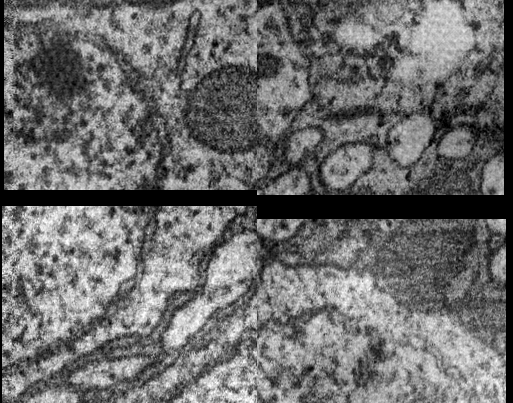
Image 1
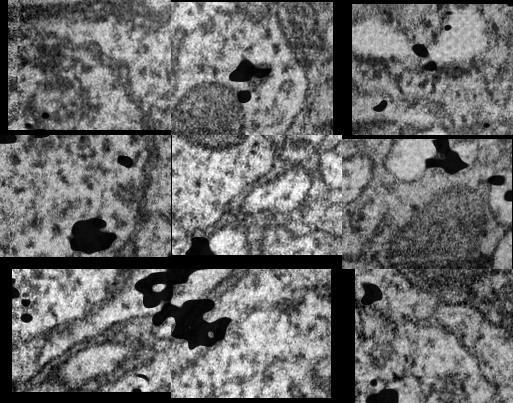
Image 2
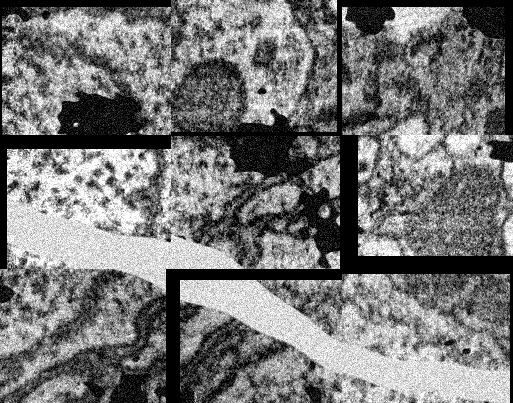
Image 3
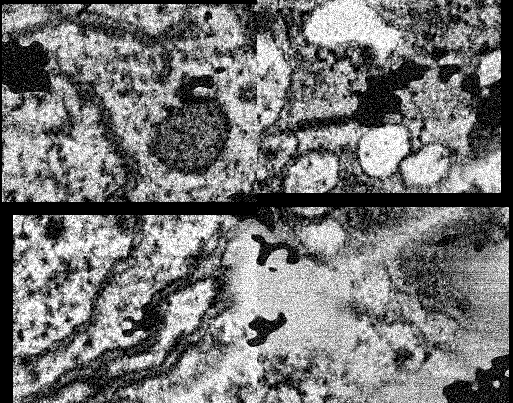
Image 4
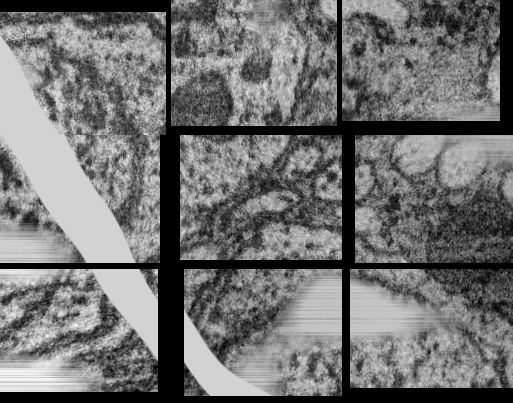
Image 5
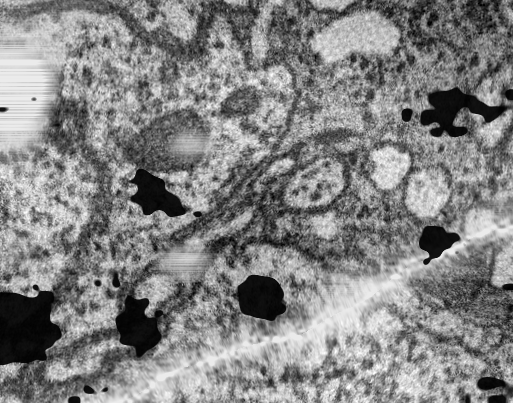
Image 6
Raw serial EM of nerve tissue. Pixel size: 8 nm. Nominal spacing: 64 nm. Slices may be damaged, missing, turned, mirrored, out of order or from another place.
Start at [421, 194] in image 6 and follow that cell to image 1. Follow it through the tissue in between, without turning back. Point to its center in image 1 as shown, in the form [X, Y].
[457, 144]

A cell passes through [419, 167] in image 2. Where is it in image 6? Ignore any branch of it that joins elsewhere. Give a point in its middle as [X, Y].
[387, 168]

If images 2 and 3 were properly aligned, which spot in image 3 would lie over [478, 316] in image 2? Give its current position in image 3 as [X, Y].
[462, 317]

